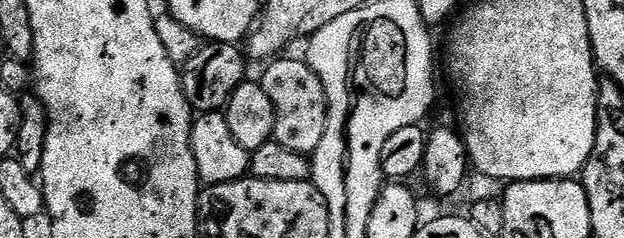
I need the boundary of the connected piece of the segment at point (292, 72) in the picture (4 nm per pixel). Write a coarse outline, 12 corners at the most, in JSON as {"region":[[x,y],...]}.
{"region":[[279,56],[260,76],[274,140],[312,155],[330,105],[304,59]]}

